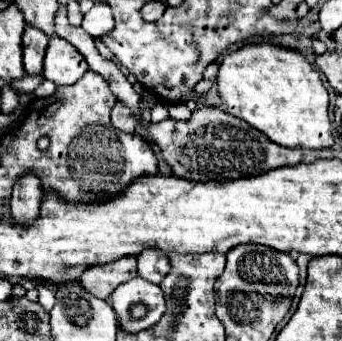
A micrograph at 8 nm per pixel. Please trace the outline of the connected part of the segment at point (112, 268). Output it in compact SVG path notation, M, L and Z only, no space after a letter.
M125 256L109 264L89 266L81 274L81 286L97 298L109 298L113 290L137 274L137 258Z

